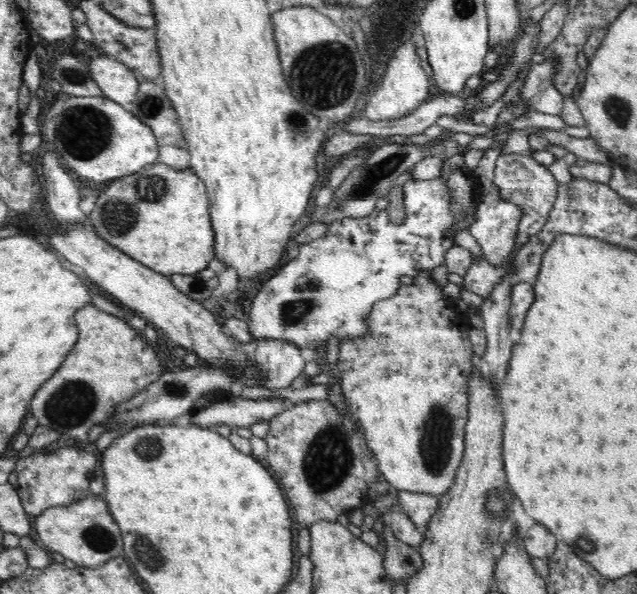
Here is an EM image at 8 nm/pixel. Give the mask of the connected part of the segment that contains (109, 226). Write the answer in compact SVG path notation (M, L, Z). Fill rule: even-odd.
M155 163L136 175L120 178L103 187L107 189L96 200L95 209L87 221L101 238L130 258L166 276L174 273L193 275L208 268L209 261L215 256L209 198L205 183L190 168L175 170L168 165Z

